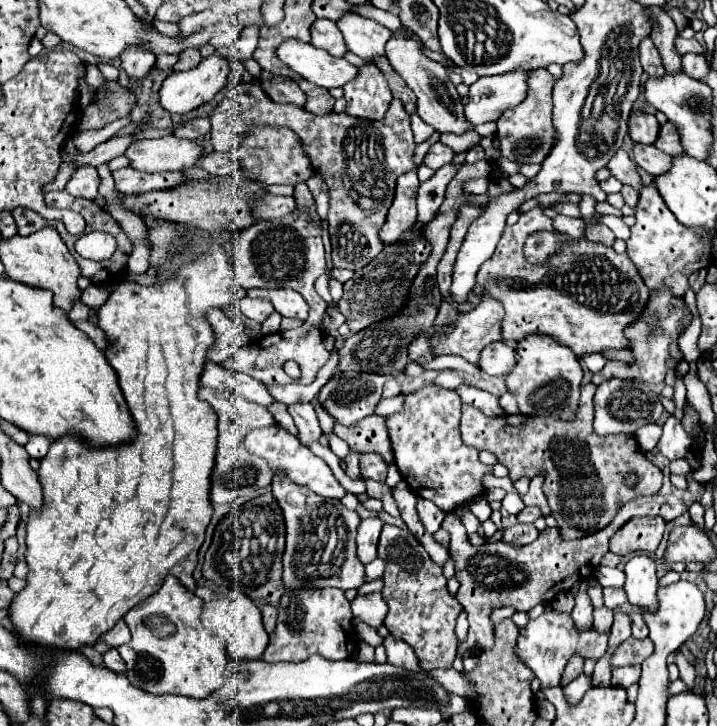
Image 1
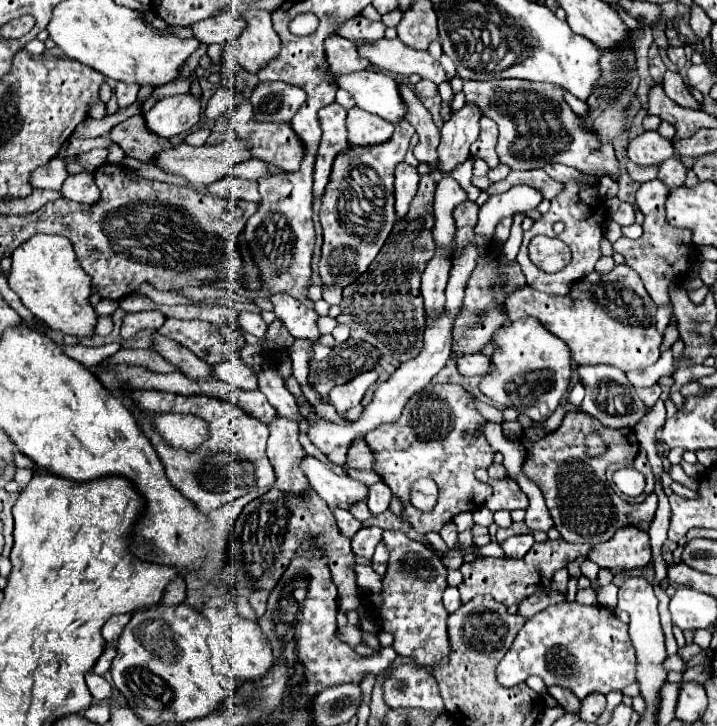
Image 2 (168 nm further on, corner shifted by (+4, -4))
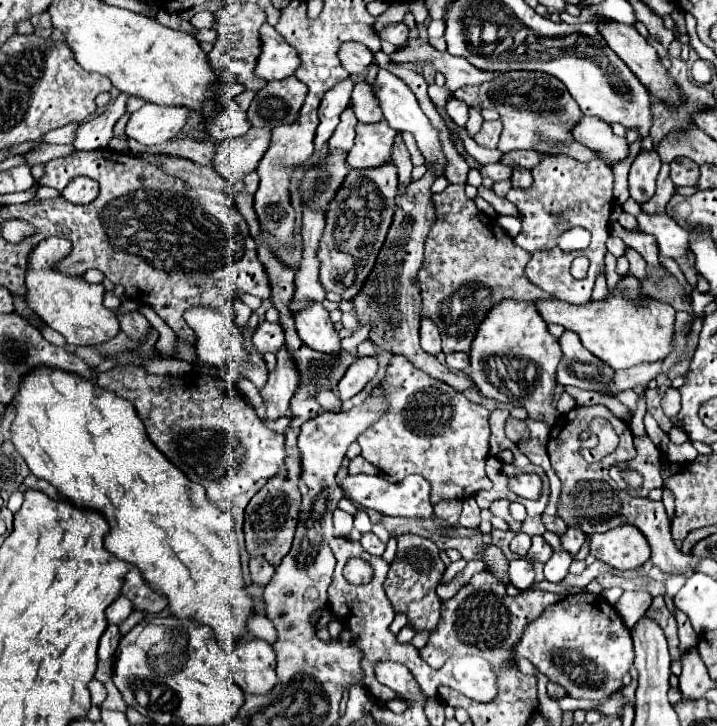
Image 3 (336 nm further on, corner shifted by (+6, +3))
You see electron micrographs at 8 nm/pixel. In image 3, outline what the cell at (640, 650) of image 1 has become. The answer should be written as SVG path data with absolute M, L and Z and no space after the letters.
M586 592L586 594L566 596L554 606L548 606L544 614L536 618L536 622L530 622L530 626L526 626L526 632L518 640L518 646L514 646L514 650L510 652L510 662L516 662L518 656L530 660L548 680L564 686L568 696L602 702L612 692L622 690L622 676L632 668L634 650L632 650L630 630L624 626L616 610L602 596L594 596Z

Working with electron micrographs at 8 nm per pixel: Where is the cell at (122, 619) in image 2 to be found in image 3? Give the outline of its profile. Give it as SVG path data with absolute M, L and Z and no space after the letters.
M120 596L116 602L112 602L112 604L108 606L108 610L106 610L106 618L108 618L108 622L114 622L114 624L120 626L120 624L130 616L132 608L134 608L132 602Z

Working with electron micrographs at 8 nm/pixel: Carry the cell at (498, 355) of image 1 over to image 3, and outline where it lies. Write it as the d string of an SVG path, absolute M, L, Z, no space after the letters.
M452 352L446 356L446 364L450 370L468 370L468 364L470 362L470 354L462 354L462 352Z

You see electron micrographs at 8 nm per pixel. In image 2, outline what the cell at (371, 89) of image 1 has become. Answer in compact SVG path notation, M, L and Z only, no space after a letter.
M360 107L348 111L346 125L348 141L352 147L380 145L386 143L394 133L394 125L388 125L388 121L380 121L380 117L374 117L372 113L366 113Z

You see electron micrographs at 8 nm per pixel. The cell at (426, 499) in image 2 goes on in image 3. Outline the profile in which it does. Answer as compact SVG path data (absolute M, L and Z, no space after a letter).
M348 474L342 482L338 482L342 492L354 502L364 508L372 508L386 516L420 516L420 518L434 518L434 510L430 504L430 482L420 474L410 474L402 482L392 484L380 476L370 474Z

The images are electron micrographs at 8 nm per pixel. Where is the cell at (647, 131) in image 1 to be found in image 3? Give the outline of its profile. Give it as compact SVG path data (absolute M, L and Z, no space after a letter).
M640 150L630 168L630 196L636 202L646 202L656 190L660 158L656 150Z

